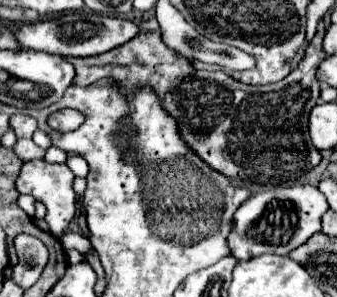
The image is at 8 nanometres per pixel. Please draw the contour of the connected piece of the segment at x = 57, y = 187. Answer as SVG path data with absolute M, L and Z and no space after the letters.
M29 160L21 168L21 174L17 178L17 190L21 194L31 194L39 202L45 204L45 208L47 208L45 222L49 224L51 234L63 234L77 212L77 194L73 192L73 180L75 180L75 176L65 164L51 164L45 160Z

